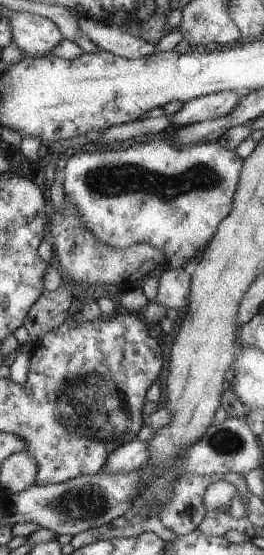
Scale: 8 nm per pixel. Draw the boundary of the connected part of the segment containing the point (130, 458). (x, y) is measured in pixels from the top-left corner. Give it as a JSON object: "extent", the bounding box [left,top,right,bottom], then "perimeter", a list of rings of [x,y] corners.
{"extent":[102,439,148,475],"perimeter":[[[137,439],[132,440],[112,451],[106,458],[102,470],[109,474],[122,475],[138,471],[147,462],[148,456],[147,443]]]}

